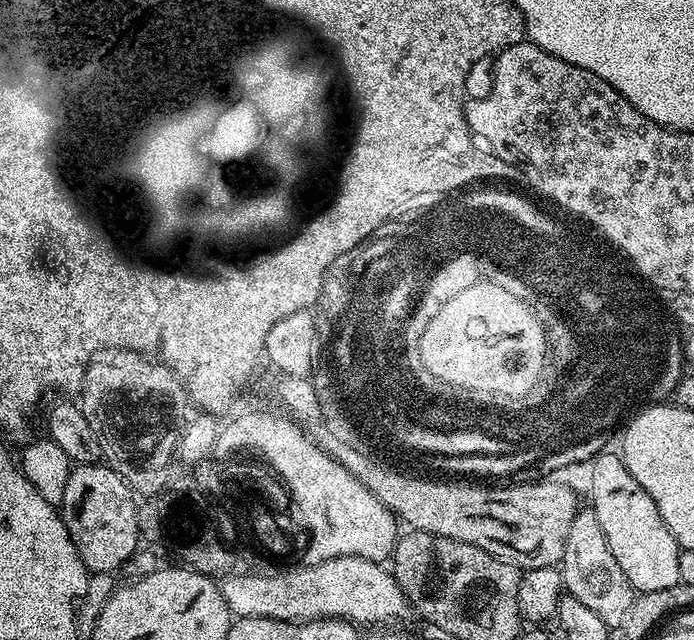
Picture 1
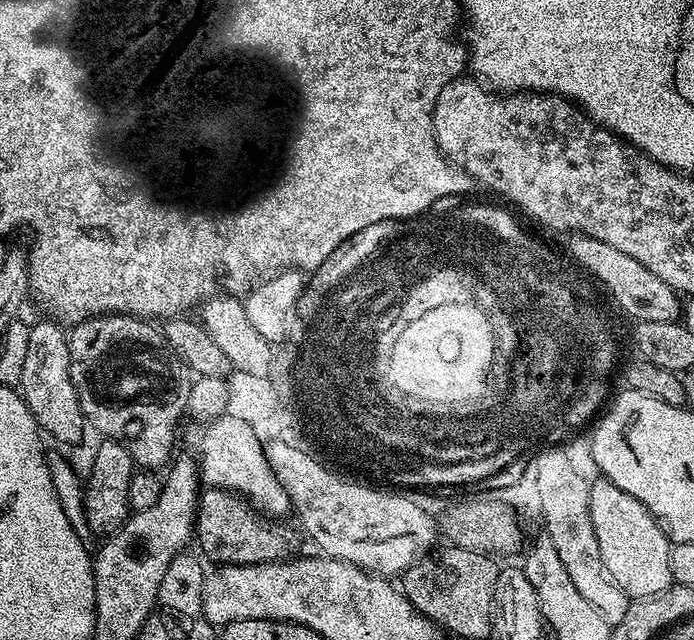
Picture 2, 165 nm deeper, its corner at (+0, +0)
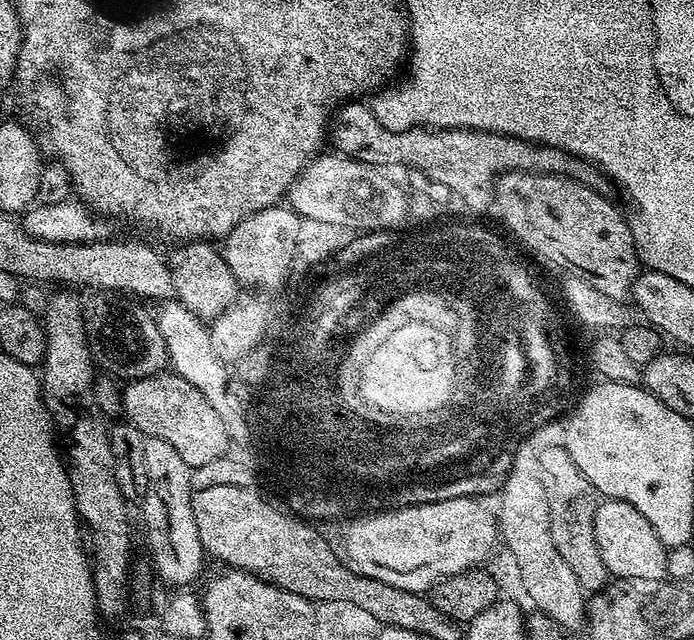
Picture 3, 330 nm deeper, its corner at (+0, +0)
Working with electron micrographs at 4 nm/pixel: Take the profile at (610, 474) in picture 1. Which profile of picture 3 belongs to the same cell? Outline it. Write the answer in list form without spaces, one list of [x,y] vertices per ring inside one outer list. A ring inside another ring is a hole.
[[[601,499],[596,505],[594,514],[594,538],[598,538],[598,550],[602,554],[602,562],[606,562],[606,570],[613,577],[621,580],[662,580],[668,575],[666,558],[668,549],[654,534],[654,526],[630,506],[630,502]]]

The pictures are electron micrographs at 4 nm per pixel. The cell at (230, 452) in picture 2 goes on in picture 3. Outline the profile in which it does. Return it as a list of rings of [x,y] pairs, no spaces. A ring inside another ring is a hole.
[[[165,370],[159,376],[147,376],[141,380],[125,383],[122,395],[124,398],[123,415],[126,417],[127,423],[133,424],[145,438],[153,436],[162,438],[162,442],[170,442],[170,446],[174,446],[174,450],[178,450],[179,456],[192,469],[206,466],[206,462],[223,457],[229,451],[230,439],[228,440],[228,428],[224,425],[225,417],[214,406],[210,406],[208,399],[194,386],[190,386],[190,382],[186,382],[186,378]]]

